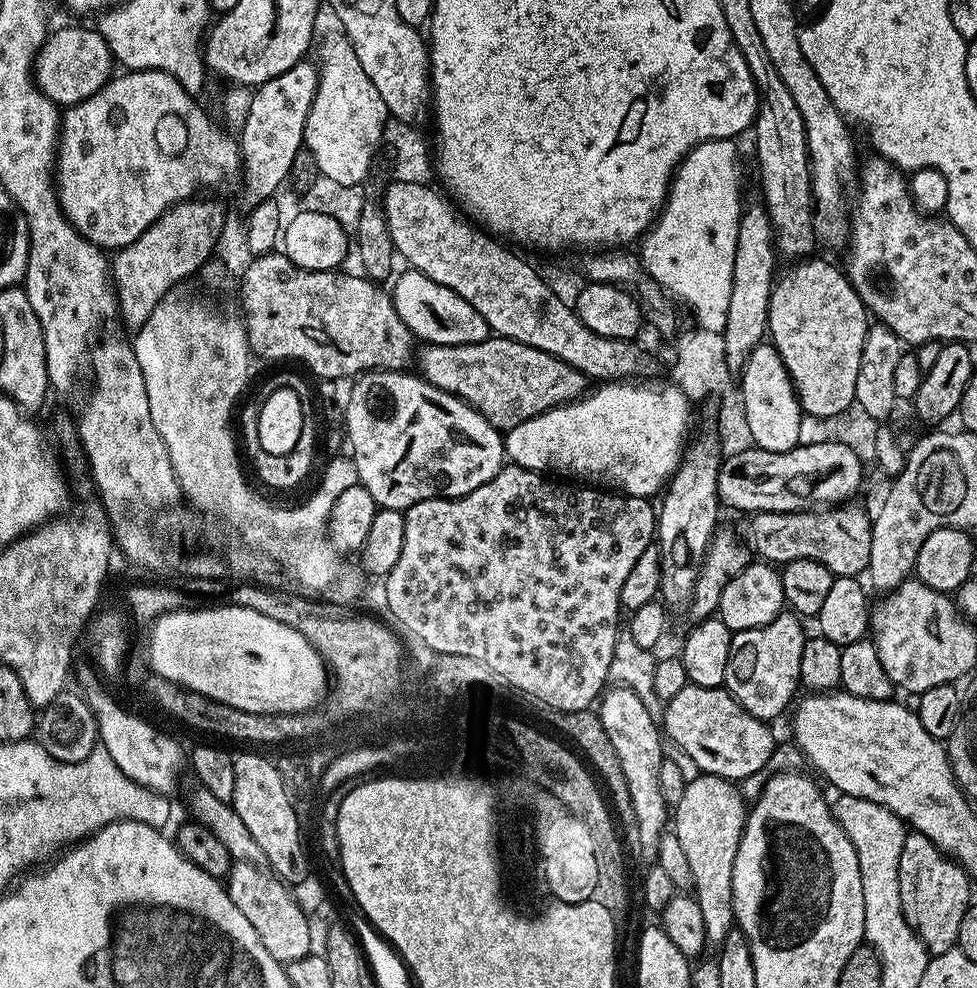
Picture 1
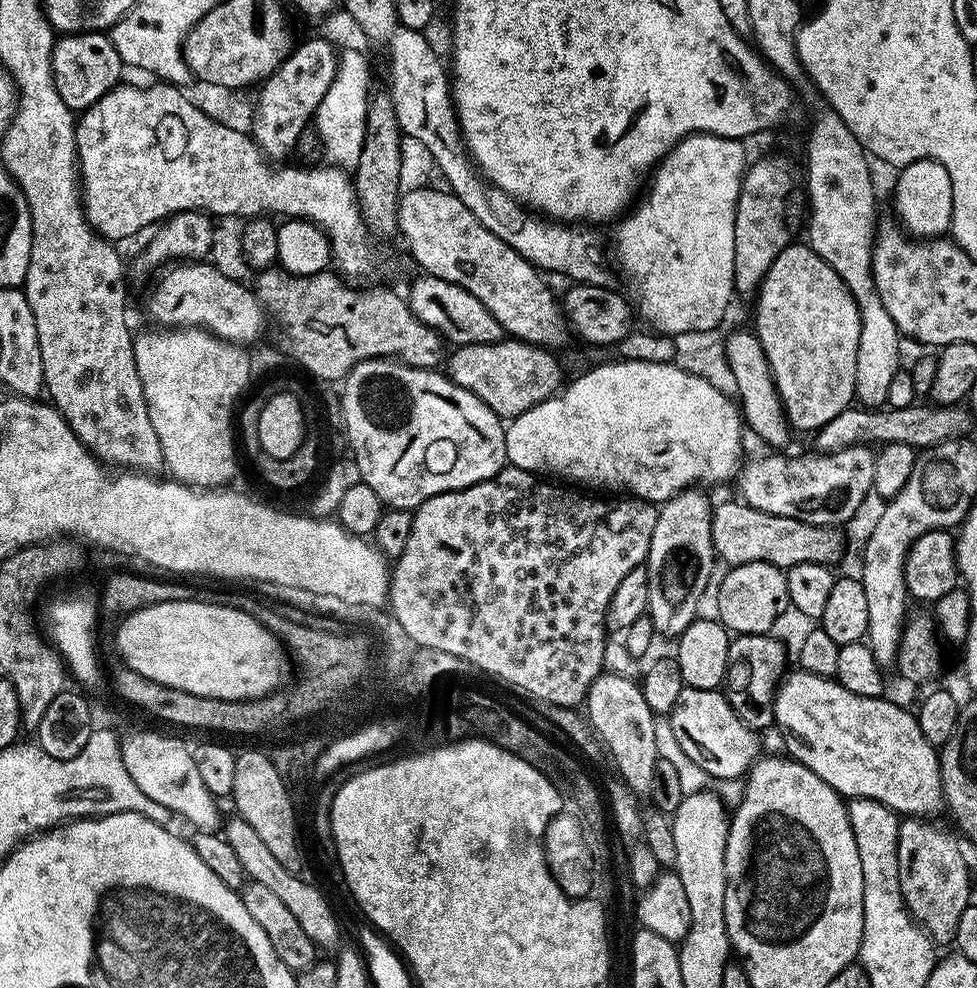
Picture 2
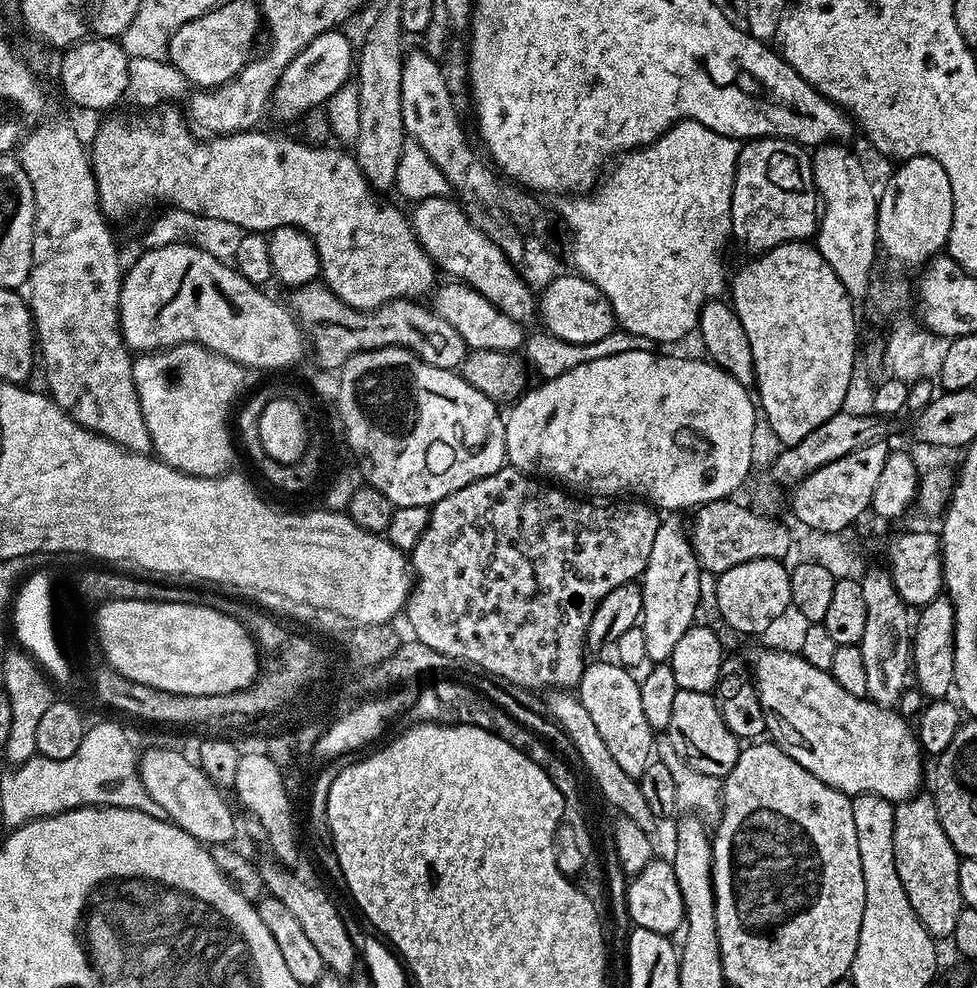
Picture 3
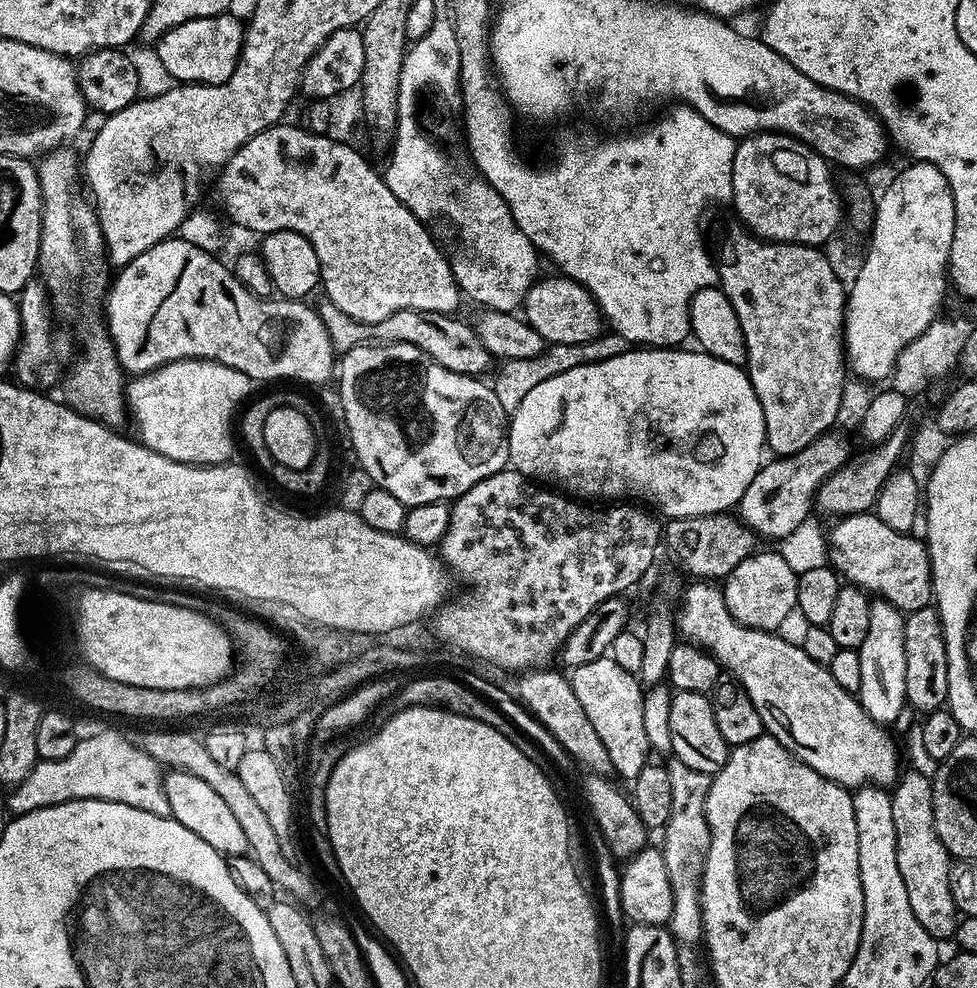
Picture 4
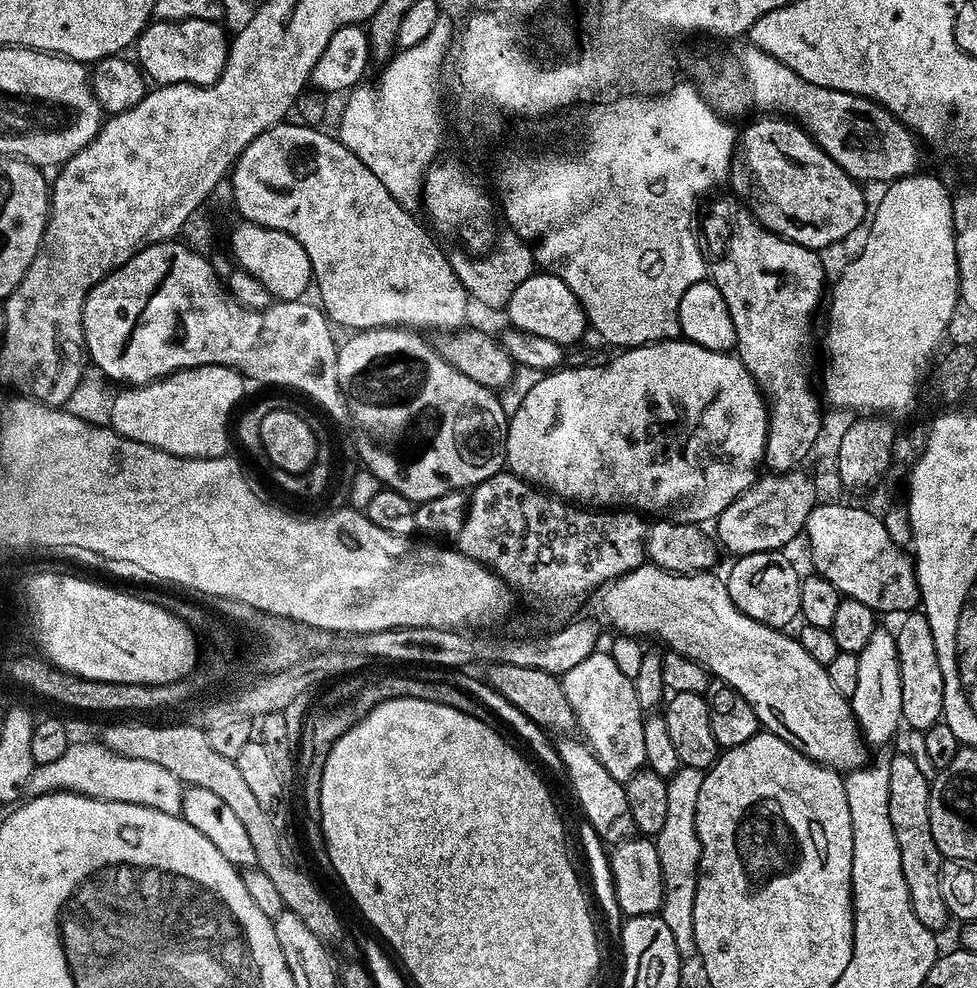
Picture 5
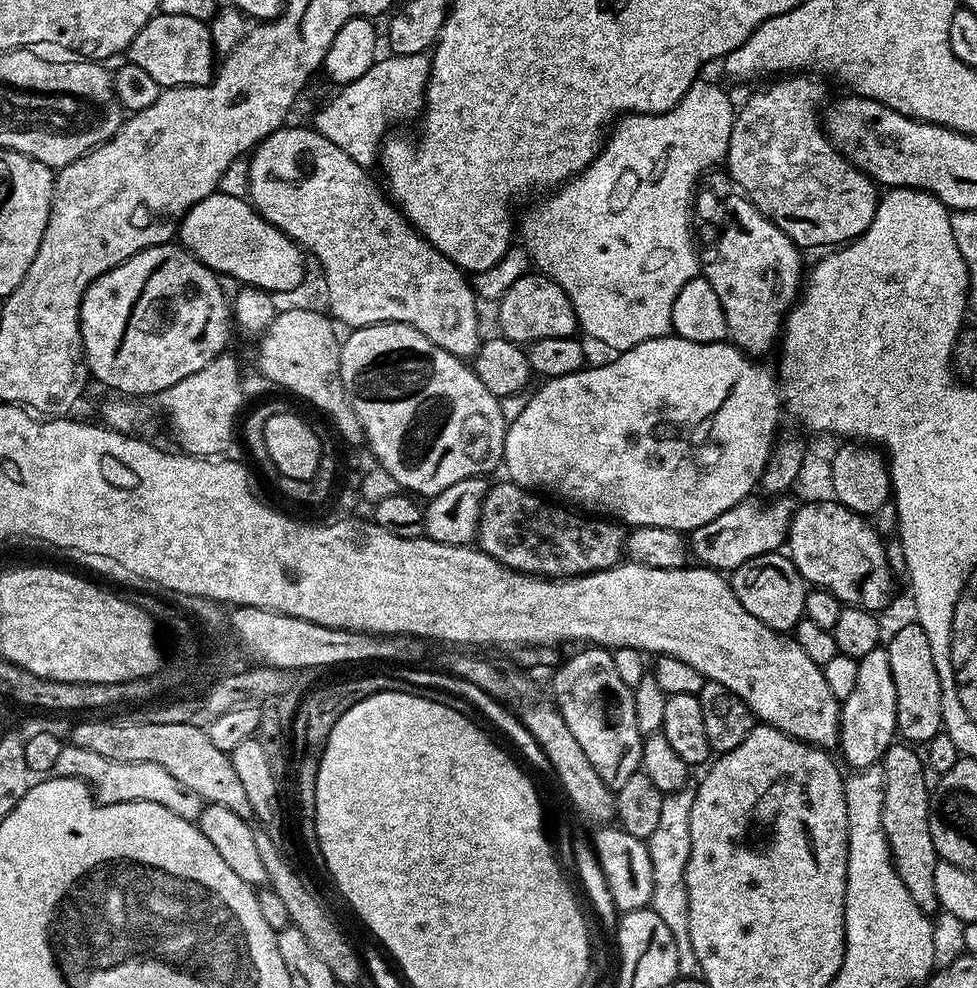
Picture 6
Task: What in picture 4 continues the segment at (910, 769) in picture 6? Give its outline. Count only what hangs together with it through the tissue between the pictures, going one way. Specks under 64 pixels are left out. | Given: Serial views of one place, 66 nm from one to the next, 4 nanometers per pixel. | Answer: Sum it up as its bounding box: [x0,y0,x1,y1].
[891,770,958,942]

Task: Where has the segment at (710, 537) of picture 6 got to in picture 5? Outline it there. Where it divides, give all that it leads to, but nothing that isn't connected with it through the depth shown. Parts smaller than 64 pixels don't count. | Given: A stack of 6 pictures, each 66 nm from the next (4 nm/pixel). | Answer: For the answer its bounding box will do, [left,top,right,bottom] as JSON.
[714,470,818,557]

